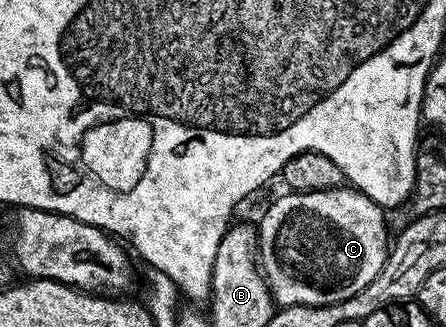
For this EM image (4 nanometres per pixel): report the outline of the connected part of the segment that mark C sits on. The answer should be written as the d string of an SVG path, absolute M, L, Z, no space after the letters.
M352 187L311 191L310 193L285 191L282 194L282 197L266 211L265 218L262 219L261 225L259 224L259 265L263 270L265 282L269 284L269 294L272 295L274 302L278 306L330 305L331 303L339 303L343 299L351 299L351 295L363 291L363 287L367 287L367 283L371 283L371 279L375 279L375 275L379 275L379 271L385 262L385 254L391 248L391 233L389 237L388 231L385 230L386 210L382 209L380 205L376 205L367 195L363 195Z

